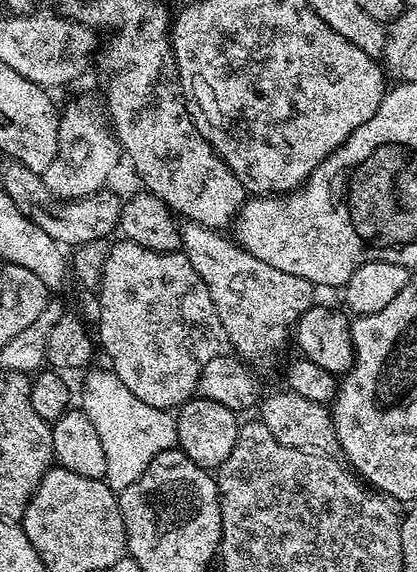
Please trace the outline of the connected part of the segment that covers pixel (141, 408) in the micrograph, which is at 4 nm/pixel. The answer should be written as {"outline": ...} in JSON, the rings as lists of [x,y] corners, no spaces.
{"outline":[[[92,370],[85,374],[88,375],[83,384],[79,406],[83,414],[93,421],[105,451],[104,482],[111,490],[121,492],[144,474],[157,454],[172,449],[177,444],[175,417],[168,410],[153,408],[137,399],[125,388],[113,370]]]}

